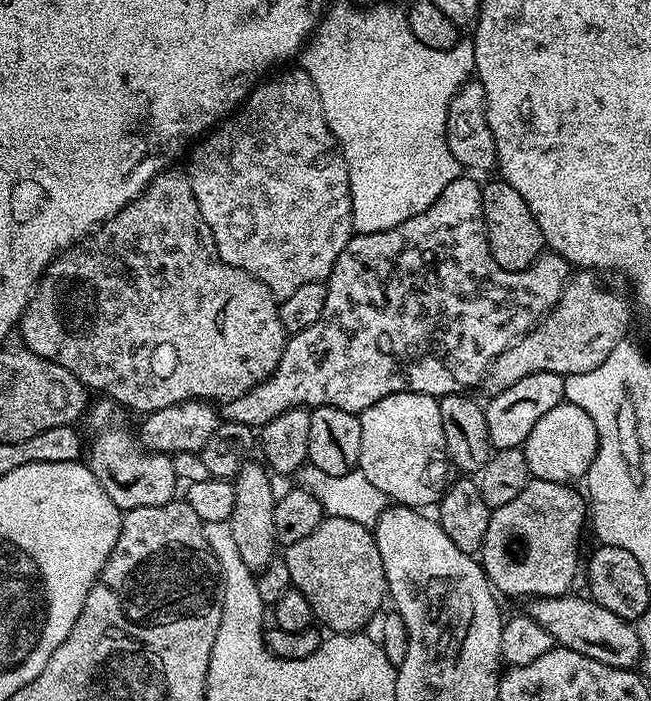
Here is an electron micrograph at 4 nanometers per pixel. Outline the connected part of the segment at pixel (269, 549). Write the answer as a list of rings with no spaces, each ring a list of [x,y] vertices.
[[[249,462],[237,470],[232,485],[234,510],[227,522],[234,530],[234,543],[238,546],[238,554],[253,574],[267,568],[268,563],[278,552],[278,545],[274,538],[274,506],[278,499],[278,492],[272,489],[271,479],[273,480],[273,477],[263,463]]]

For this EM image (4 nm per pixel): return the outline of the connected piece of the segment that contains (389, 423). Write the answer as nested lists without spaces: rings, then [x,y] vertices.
[[[417,392],[390,394],[359,413],[359,417],[362,450],[358,471],[397,505],[417,510],[439,505],[450,483],[439,399]]]

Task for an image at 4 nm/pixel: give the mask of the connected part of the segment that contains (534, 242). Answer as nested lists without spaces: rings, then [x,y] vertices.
[[[495,178],[489,184],[481,187],[482,214],[484,215],[484,232],[488,235],[490,254],[502,270],[521,272],[529,268],[534,261],[545,251],[544,235],[534,222],[534,214],[530,214],[530,206],[522,199],[522,194],[514,190],[503,178]]]

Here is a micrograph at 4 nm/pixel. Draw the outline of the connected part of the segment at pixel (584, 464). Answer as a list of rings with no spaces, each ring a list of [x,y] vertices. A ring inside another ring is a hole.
[[[563,402],[538,418],[534,428],[522,445],[529,473],[537,480],[566,484],[587,477],[588,468],[594,462],[600,448],[598,430],[594,418],[578,406]]]

